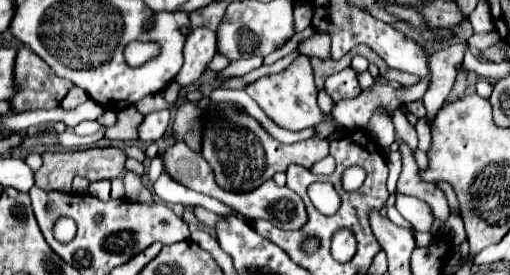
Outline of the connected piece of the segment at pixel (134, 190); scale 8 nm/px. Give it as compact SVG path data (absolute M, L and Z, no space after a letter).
M126 171L124 175L124 185L126 185L126 195L128 197L134 197L136 201L146 201L146 203L154 203L154 195L150 189L146 189L146 185L142 183L142 177L132 173L132 171Z

